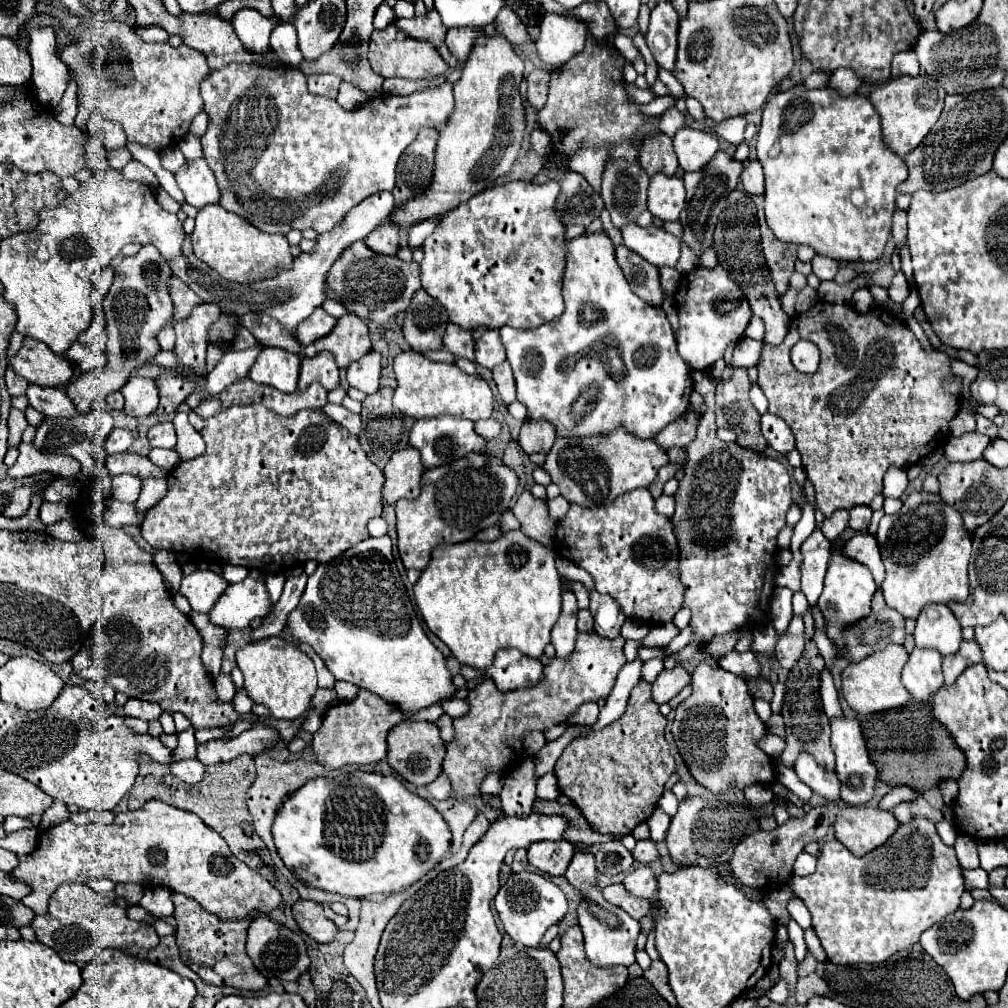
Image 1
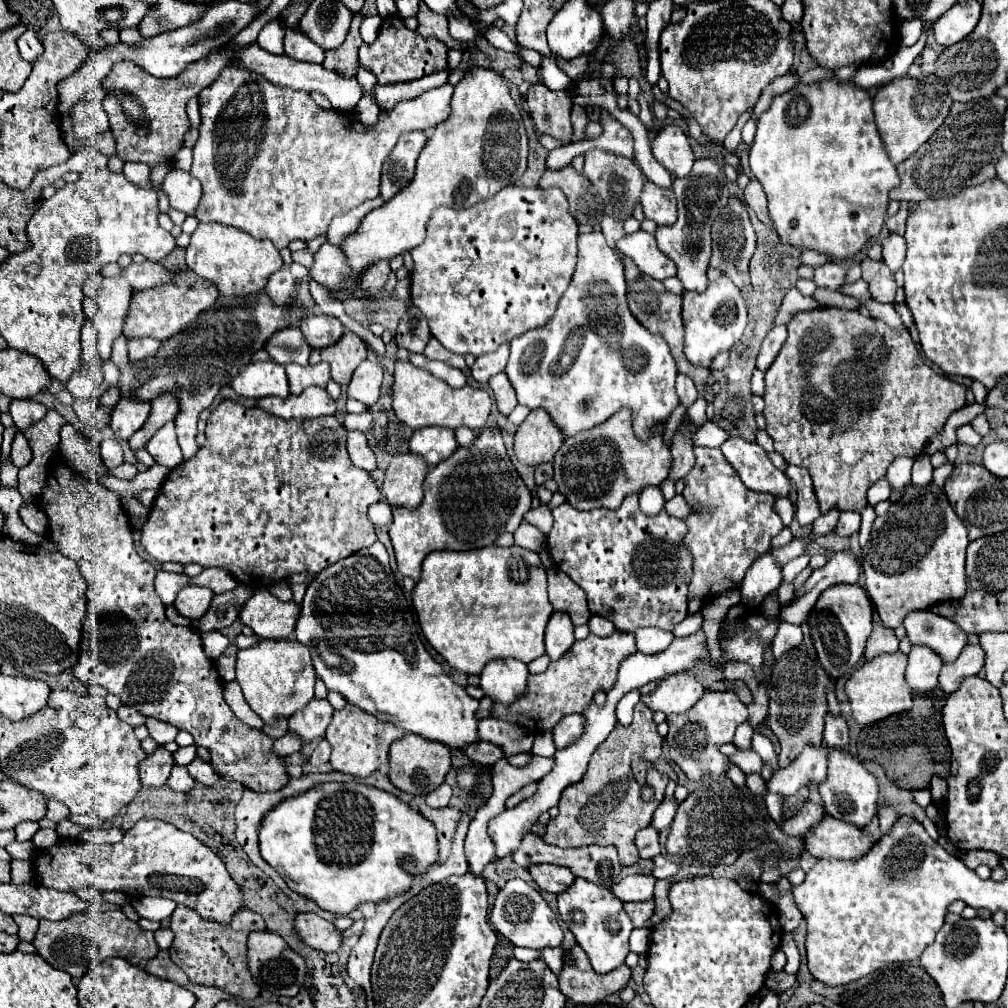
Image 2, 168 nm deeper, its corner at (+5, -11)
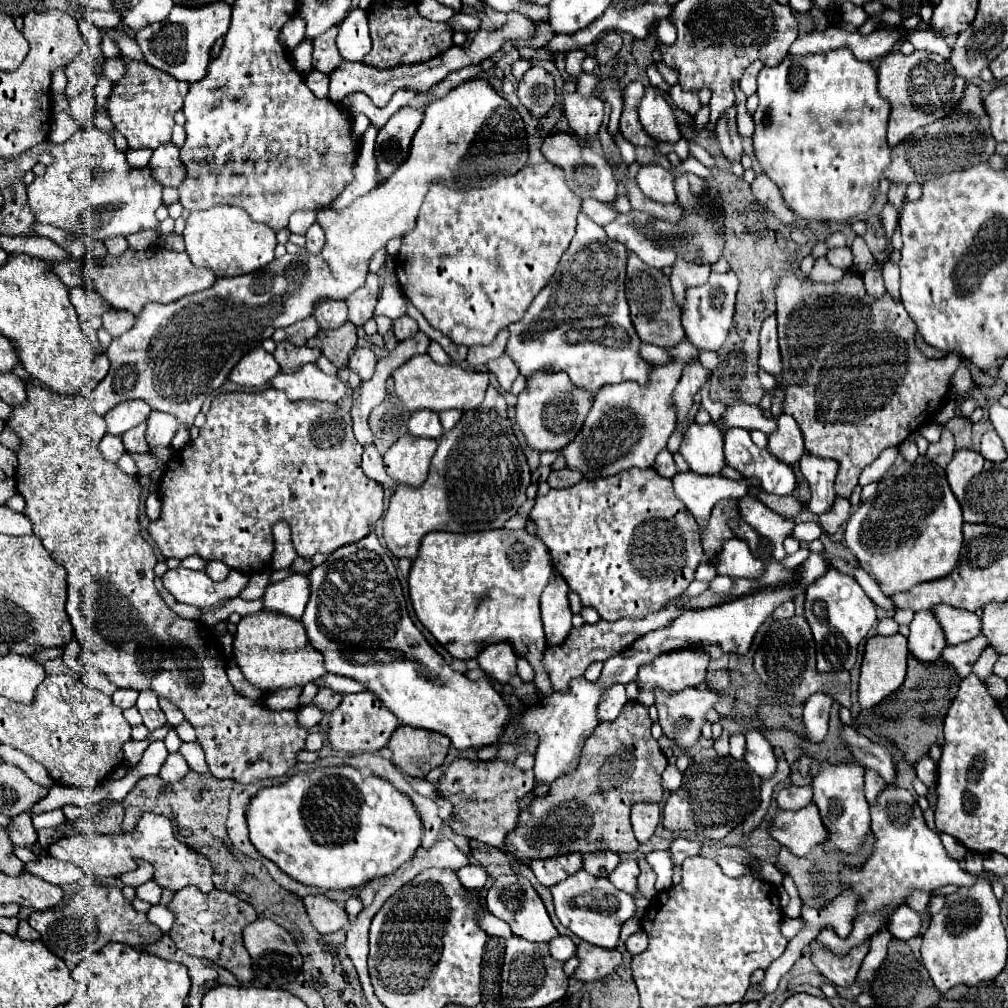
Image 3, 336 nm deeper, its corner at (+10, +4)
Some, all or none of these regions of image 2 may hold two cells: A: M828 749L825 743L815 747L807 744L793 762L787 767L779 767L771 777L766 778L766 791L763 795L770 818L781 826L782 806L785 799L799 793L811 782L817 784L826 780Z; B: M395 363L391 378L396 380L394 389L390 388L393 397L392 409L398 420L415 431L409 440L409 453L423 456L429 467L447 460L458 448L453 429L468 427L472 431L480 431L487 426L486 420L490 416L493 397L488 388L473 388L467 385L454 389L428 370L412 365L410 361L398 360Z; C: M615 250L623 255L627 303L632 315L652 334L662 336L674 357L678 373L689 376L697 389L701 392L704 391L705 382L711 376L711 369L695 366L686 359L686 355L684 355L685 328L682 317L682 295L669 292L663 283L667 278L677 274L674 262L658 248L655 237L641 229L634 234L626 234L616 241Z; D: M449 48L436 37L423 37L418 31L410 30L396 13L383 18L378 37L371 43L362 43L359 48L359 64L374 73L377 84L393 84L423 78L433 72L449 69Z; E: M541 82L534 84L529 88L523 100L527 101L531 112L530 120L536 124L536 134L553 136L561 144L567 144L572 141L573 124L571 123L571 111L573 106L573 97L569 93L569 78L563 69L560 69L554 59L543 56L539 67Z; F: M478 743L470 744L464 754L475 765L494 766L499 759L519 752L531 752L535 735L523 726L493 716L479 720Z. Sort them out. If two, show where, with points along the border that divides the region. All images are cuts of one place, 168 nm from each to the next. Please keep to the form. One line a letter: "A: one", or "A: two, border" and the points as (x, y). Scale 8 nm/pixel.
A: one
B: two, border (452, 429), (445, 426), (428, 425), (420, 427), (415, 431)
C: two, border (623, 257), (629, 257), (645, 275), (650, 275), (662, 281)
D: one
E: two, border (542, 83), (551, 89), (568, 91)
F: two, border (480, 740), (492, 741), (503, 751), (505, 756)

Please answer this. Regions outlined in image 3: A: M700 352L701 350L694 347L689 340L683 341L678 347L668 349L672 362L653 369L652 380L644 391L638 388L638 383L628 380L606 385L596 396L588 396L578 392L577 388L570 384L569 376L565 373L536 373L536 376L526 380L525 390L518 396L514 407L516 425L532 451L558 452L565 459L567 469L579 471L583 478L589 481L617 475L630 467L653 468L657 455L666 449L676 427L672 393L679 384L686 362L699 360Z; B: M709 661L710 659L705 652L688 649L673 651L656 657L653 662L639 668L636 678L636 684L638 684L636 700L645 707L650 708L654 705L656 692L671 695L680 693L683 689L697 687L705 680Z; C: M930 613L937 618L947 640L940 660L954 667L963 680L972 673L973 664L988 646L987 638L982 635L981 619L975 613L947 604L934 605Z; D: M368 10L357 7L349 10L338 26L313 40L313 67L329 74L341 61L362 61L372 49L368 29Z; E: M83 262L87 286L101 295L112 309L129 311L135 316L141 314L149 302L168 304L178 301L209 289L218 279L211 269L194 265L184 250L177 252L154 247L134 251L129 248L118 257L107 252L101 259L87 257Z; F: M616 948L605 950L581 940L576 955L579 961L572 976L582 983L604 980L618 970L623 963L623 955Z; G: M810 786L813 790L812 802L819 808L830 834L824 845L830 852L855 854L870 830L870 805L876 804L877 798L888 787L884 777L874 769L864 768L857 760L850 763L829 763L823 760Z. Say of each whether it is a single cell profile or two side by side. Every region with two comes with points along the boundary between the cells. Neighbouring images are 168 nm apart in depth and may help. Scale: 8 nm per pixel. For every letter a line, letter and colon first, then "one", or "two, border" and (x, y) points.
A: two, border (594, 396), (580, 428), (558, 452)
B: one
C: two, border (981, 634), (977, 634), (958, 644), (947, 644)
D: two, border (338, 26), (335, 44), (338, 52), (344, 59)
E: one
F: one
G: two, border (865, 768), (863, 792), (864, 797), (870, 804)

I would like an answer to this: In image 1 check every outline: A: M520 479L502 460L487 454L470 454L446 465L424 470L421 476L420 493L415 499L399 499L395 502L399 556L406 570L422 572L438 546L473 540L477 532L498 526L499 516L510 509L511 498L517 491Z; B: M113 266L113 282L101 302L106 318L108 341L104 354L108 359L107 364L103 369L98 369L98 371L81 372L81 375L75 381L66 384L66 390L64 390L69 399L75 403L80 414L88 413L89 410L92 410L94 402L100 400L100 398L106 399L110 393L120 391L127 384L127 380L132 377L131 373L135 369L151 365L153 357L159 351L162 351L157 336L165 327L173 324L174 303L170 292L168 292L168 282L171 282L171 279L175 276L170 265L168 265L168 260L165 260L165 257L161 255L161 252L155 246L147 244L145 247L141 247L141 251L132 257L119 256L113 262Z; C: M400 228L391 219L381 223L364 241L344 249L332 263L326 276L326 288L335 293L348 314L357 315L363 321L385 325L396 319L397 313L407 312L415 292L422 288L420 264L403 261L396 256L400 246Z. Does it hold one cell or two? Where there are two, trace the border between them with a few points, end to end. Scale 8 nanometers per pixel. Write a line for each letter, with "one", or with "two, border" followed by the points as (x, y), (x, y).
A: one
B: one
C: two, border (364, 241), (369, 248), (377, 252), (395, 256)

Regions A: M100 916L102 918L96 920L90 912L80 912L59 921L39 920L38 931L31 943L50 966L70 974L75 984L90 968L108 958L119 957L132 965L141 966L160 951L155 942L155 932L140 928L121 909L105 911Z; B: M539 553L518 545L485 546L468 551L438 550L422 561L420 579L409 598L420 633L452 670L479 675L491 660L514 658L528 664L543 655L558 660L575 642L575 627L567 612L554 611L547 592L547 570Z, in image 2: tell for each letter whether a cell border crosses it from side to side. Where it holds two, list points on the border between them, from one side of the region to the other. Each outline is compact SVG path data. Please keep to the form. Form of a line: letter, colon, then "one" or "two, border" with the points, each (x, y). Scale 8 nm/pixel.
A: one
B: two, border (555, 611), (544, 629), (545, 654)

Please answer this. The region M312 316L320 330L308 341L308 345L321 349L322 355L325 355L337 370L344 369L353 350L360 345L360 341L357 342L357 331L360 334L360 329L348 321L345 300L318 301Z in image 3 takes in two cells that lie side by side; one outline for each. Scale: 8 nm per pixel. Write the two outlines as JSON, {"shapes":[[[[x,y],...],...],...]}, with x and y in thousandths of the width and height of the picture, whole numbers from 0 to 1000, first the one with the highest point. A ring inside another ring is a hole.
{"shapes":[[[[320,297],[313,302],[310,313],[317,327],[330,327],[345,317],[345,306],[342,298]]],[[[344,317],[334,326],[316,327],[306,338],[306,342],[318,346],[319,352],[322,352],[334,367],[338,367],[345,361],[350,347],[357,342],[357,338],[354,339],[354,328],[357,331],[356,324]]]]}

